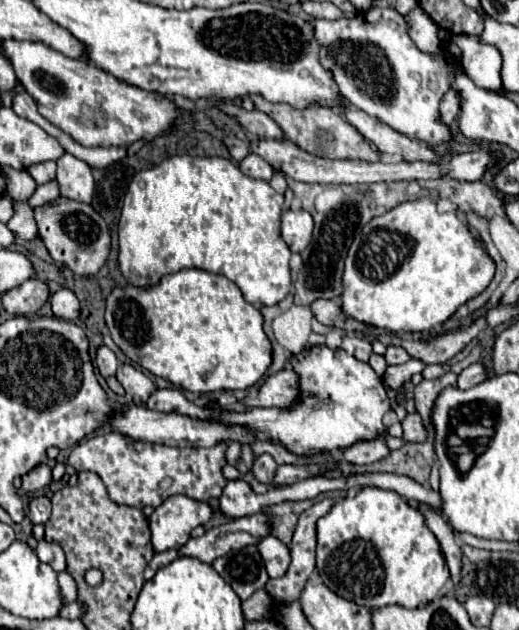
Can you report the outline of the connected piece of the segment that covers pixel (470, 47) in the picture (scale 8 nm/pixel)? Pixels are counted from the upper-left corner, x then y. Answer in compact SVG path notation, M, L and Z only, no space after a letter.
M453 36L451 38L461 48L461 64L465 74L475 82L475 86L503 92L501 88L501 56L495 46L481 44L477 36Z

